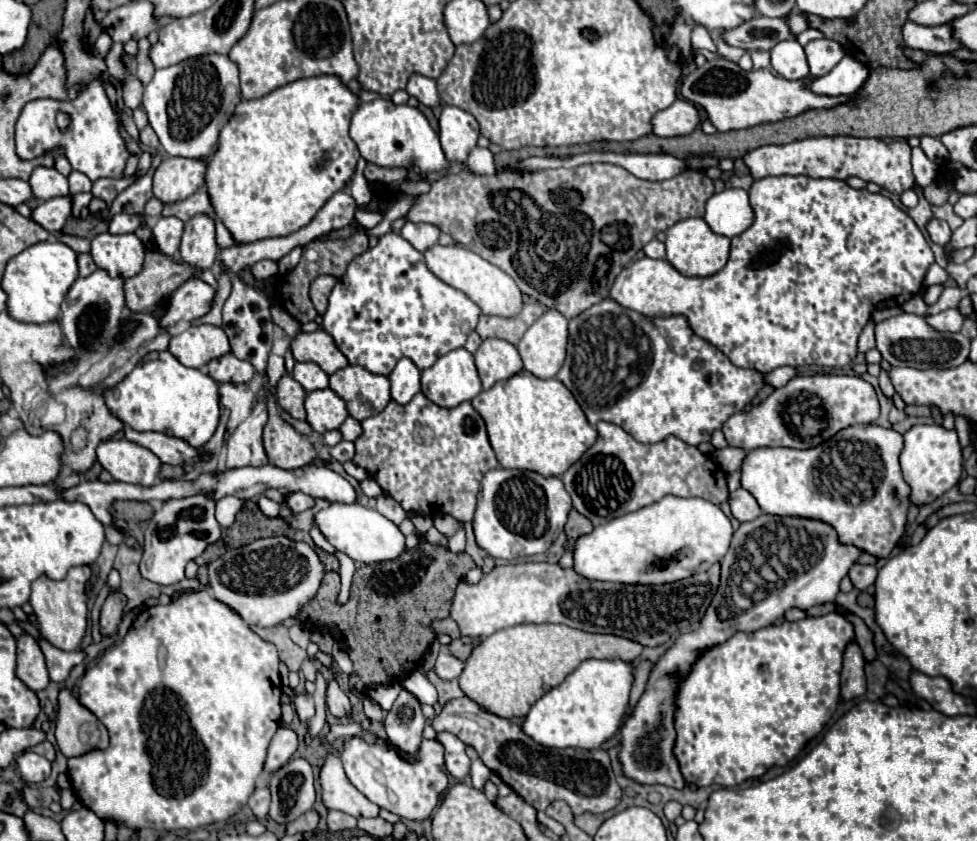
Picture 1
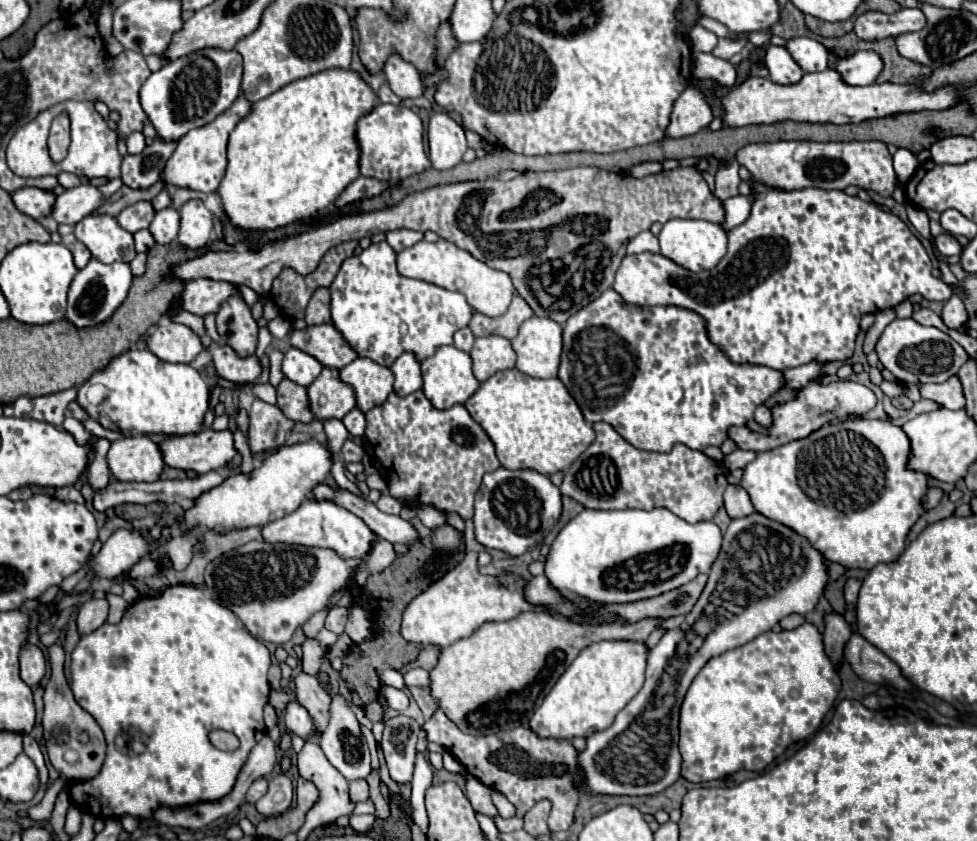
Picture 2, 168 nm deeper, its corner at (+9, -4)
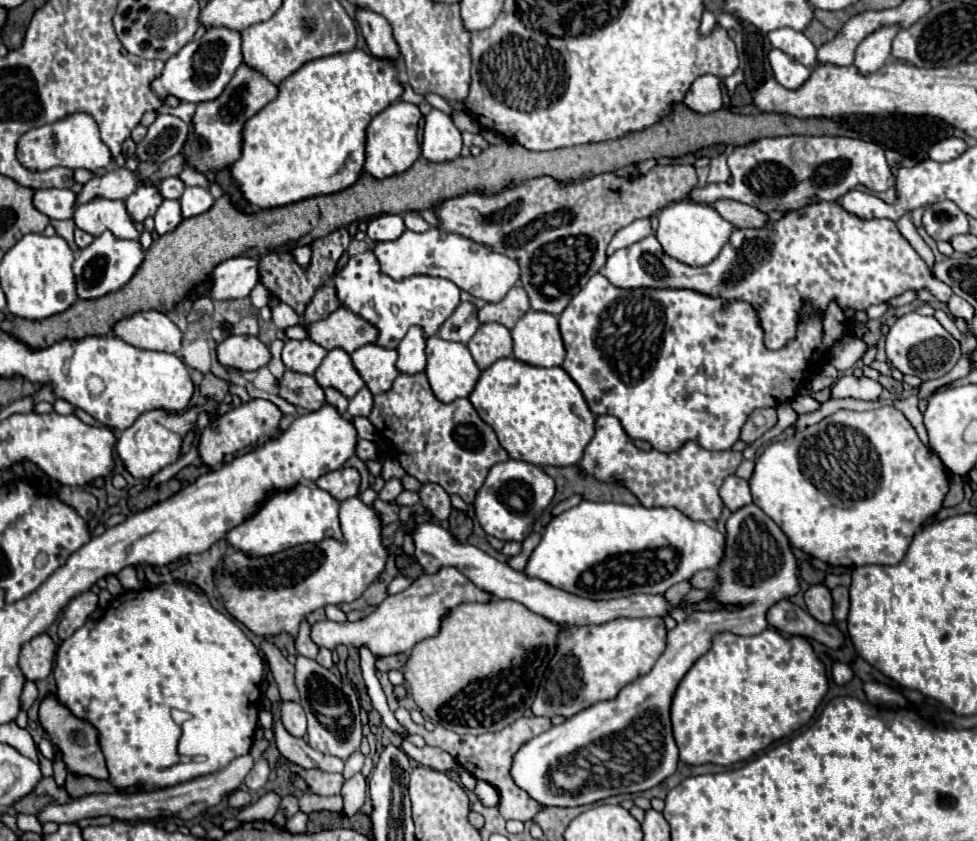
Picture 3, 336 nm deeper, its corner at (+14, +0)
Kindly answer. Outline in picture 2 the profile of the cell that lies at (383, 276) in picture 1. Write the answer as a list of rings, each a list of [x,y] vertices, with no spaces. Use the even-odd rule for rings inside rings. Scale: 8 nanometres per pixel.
[[[371,244],[359,256],[351,256],[341,264],[339,274],[335,276],[331,290],[331,326],[343,334],[343,338],[355,348],[357,356],[371,358],[381,366],[391,366],[403,352],[415,352],[415,358],[423,362],[433,356],[439,346],[453,344],[453,334],[459,328],[465,328],[473,316],[473,308],[467,304],[465,296],[439,288],[435,284],[401,276],[395,264],[397,252],[387,244]]]

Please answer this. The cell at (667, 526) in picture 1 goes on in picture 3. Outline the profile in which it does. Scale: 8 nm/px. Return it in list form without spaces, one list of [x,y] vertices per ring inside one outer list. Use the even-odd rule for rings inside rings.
[[[584,500],[578,506],[556,516],[540,544],[532,550],[524,574],[528,578],[538,578],[554,588],[564,592],[592,598],[592,600],[610,600],[630,594],[664,594],[670,586],[688,580],[694,572],[706,568],[718,568],[722,560],[724,534],[716,528],[690,520],[676,508],[644,508],[642,504],[616,504],[616,502],[590,502]]]

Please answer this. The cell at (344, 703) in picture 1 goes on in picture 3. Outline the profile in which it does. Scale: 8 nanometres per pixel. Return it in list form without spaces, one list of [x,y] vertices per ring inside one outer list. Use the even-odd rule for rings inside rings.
[[[262,640],[260,644],[260,650],[264,652],[266,660],[268,660],[268,666],[270,666],[270,672],[278,684],[278,692],[280,692],[280,698],[282,700],[292,700],[292,702],[298,702],[300,696],[298,696],[298,690],[294,686],[294,666],[282,656],[282,652],[270,642],[270,640]]]

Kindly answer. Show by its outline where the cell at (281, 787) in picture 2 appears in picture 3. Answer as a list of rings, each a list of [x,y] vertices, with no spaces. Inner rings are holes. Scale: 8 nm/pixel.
[[[238,788],[238,790],[230,792],[228,804],[230,804],[230,808],[242,808],[242,806],[248,806],[248,804],[250,804],[250,794],[248,794],[244,788]]]

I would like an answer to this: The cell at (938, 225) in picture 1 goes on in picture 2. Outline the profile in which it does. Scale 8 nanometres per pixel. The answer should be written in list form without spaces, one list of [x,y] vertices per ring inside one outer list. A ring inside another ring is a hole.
[[[939,234],[939,236],[935,236],[933,238],[933,244],[935,244],[935,248],[943,254],[943,256],[953,256],[953,254],[961,254],[961,244],[953,238],[953,236],[949,236],[949,234]]]

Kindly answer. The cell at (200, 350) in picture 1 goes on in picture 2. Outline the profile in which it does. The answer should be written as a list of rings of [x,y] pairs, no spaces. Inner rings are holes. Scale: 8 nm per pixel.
[[[165,322],[155,328],[155,334],[147,342],[149,350],[165,362],[191,364],[203,350],[201,338],[187,326]]]

